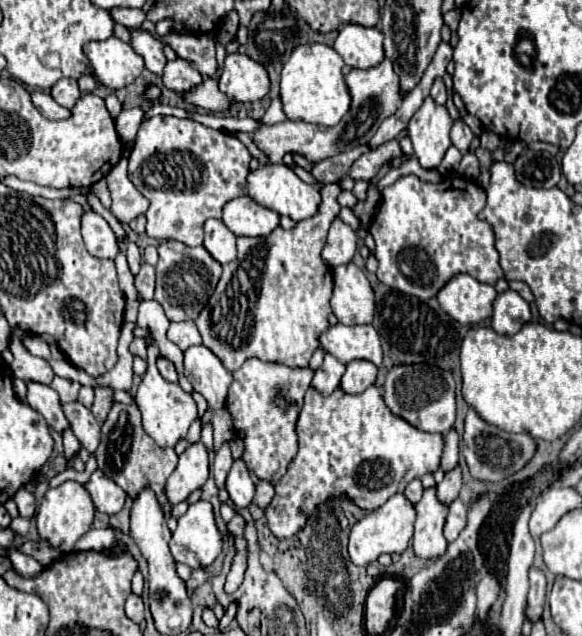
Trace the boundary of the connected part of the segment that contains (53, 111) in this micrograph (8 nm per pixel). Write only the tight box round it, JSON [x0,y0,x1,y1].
[32,91,70,119]

